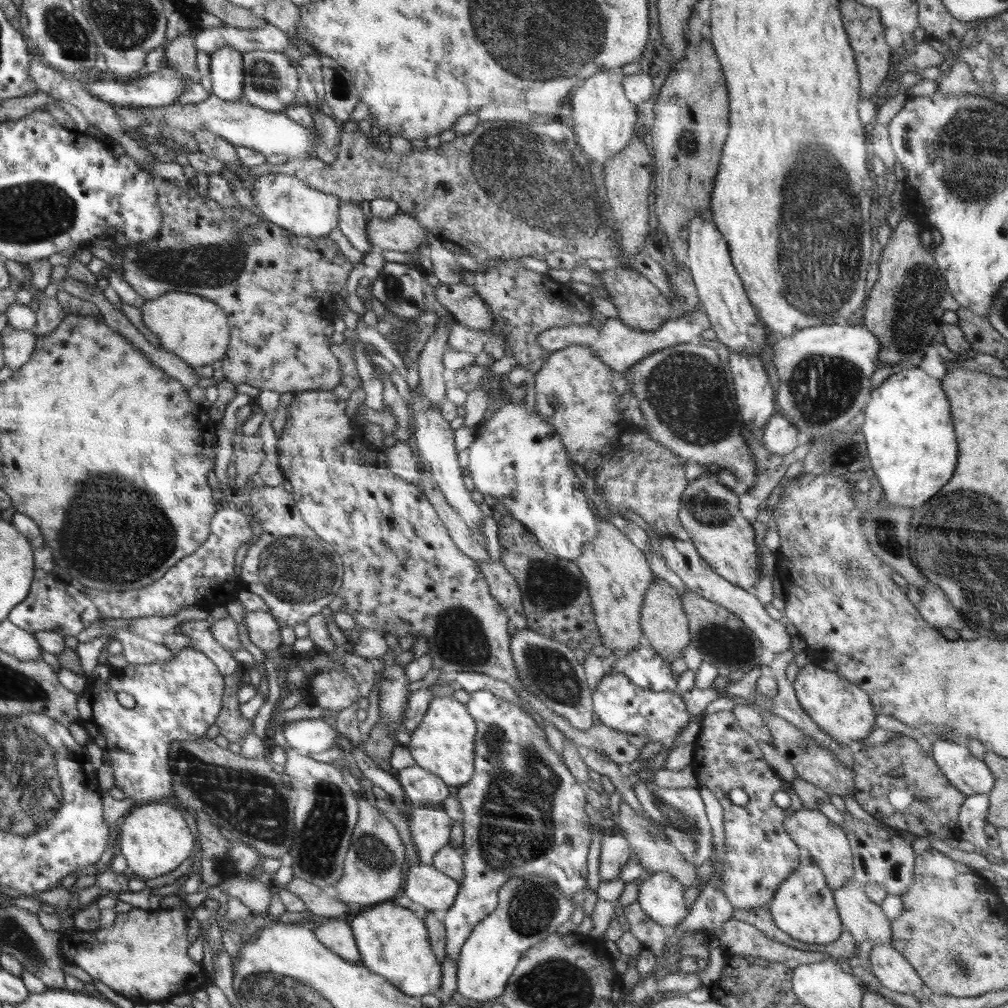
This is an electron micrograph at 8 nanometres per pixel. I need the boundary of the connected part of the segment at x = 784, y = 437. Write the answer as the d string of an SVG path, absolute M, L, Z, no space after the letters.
M778 408L765 426L762 441L772 454L788 454L802 442L798 429Z

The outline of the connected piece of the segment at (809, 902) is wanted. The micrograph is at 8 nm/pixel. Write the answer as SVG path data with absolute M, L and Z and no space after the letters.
M812 862L800 866L778 887L769 905L775 925L802 942L828 944L834 942L842 932L842 921L833 897L833 889L826 884L822 870Z

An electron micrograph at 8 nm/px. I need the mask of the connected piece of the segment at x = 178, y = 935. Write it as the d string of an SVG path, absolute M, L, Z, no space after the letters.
M133 908L122 914L117 913L110 928L75 929L63 934L57 953L64 963L82 968L93 979L110 986L134 1005L147 1006L168 996L194 992L200 984L204 984L206 974L202 964L188 958L188 948L186 918L182 916L181 909L142 912L140 908Z

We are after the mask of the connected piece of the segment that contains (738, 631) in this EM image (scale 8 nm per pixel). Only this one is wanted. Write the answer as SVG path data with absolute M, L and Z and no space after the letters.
M688 590L681 596L681 603L689 620L691 643L698 649L704 661L710 662L720 670L726 670L726 674L736 672L736 670L741 670L746 674L755 666L762 665L760 664L761 642L737 614Z

